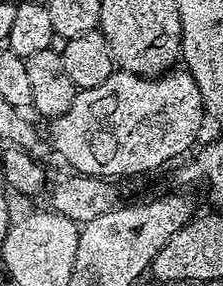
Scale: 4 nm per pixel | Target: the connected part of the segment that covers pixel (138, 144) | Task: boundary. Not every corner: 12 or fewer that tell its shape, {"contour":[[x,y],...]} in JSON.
{"contour":[[188,69],[114,70],[50,122],[82,175],[145,175],[200,137]]}

